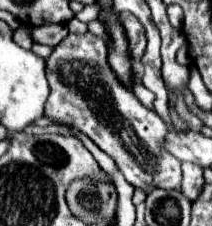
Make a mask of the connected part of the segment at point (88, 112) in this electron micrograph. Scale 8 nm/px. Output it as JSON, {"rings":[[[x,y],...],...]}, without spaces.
{"rings":[[[69,33],[47,59],[47,79],[51,95],[47,99],[45,117],[65,121],[83,131],[95,145],[115,159],[117,167],[133,187],[149,191],[155,187],[177,189],[181,185],[181,163],[163,151],[167,125],[109,69],[107,45],[103,39],[93,33]]]}

